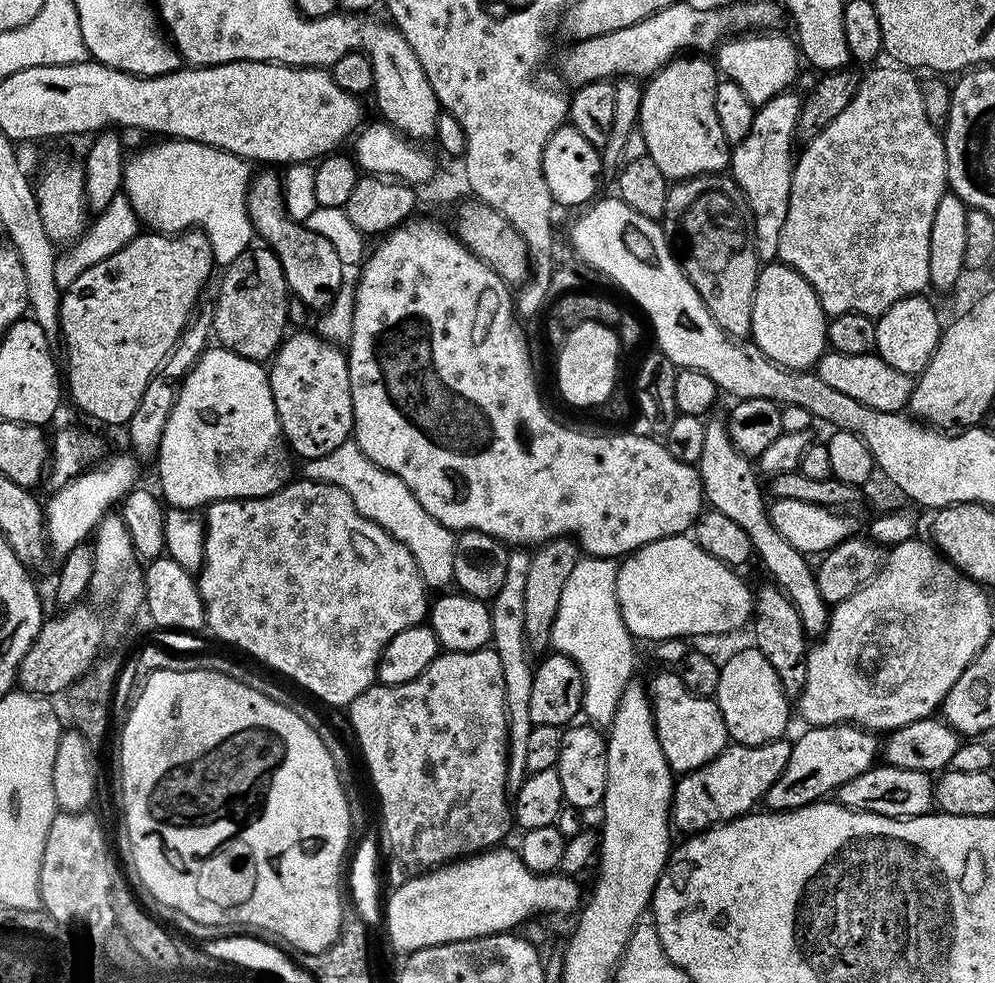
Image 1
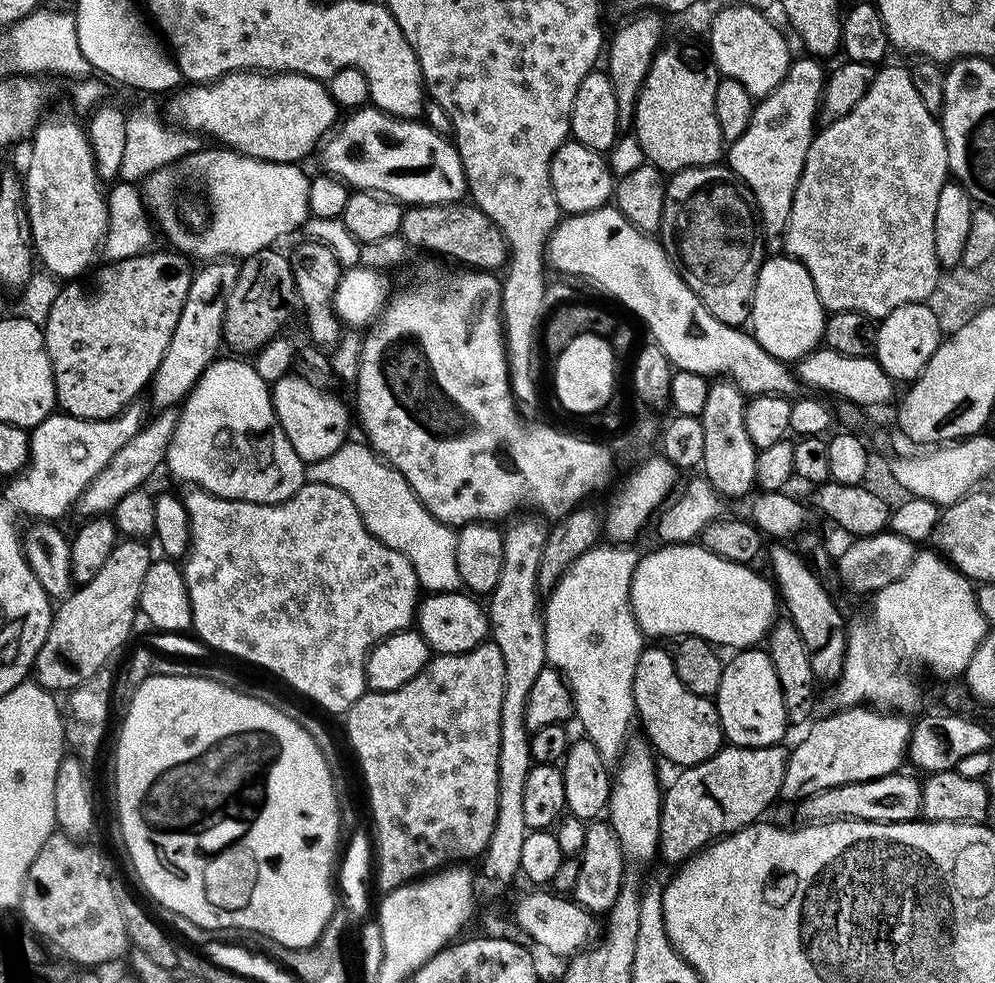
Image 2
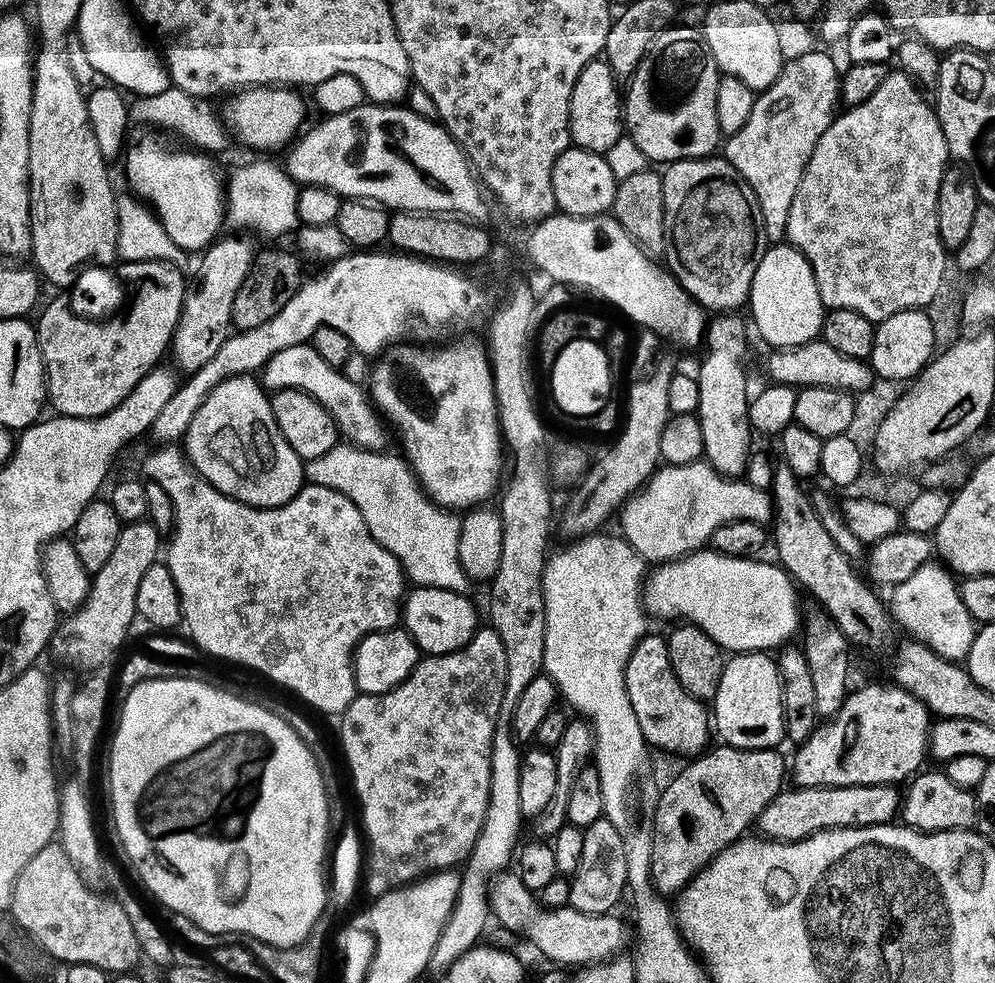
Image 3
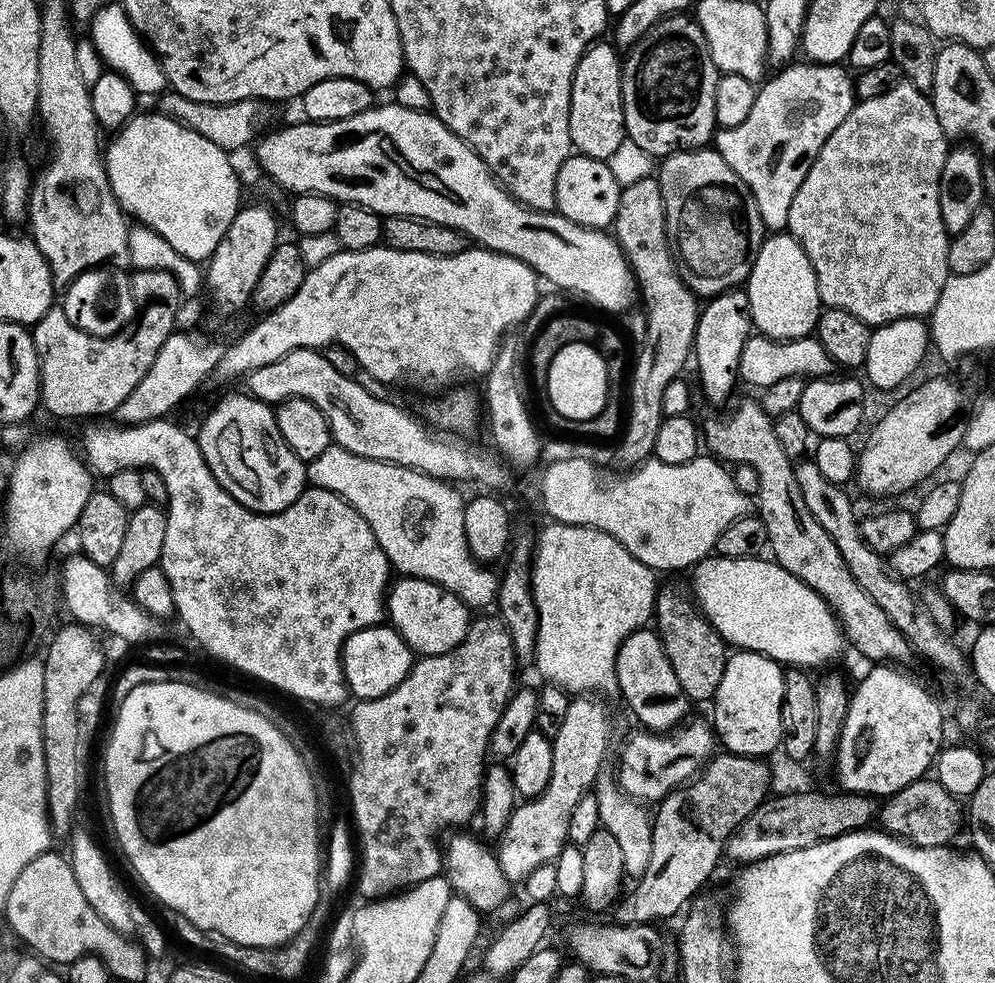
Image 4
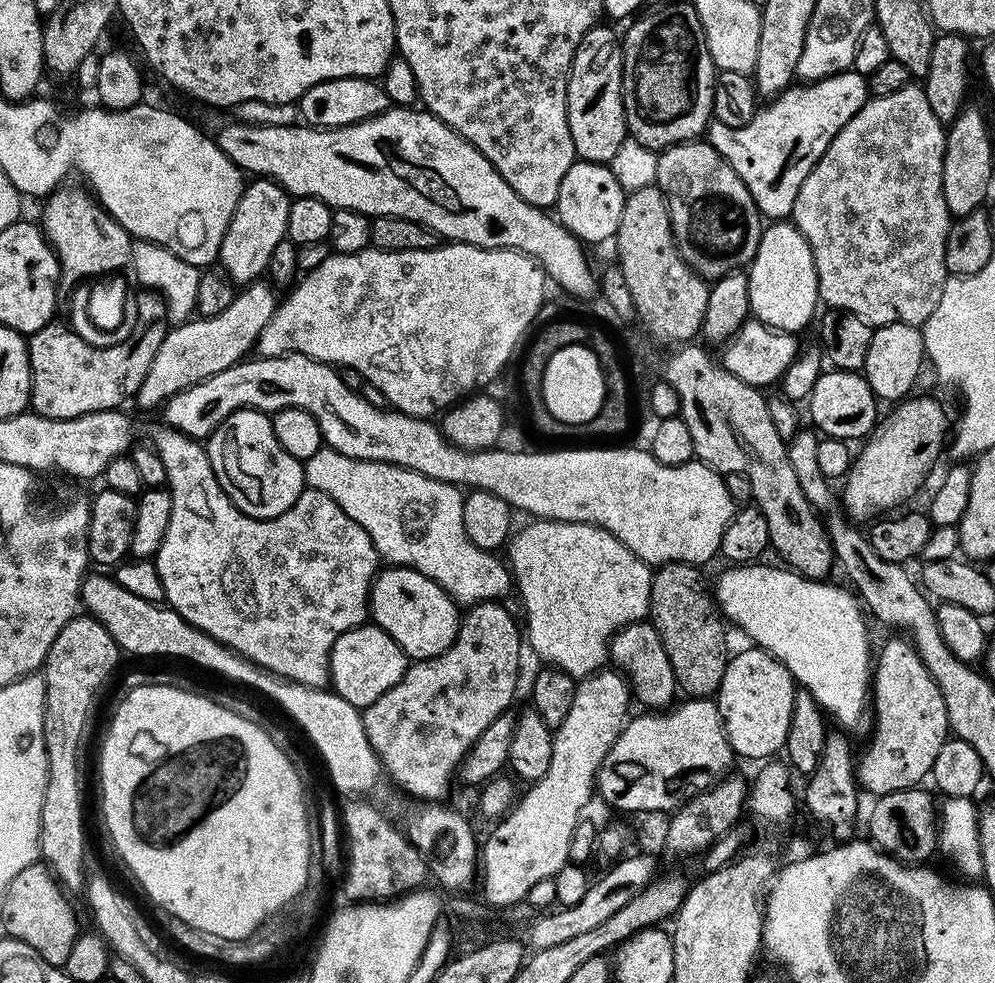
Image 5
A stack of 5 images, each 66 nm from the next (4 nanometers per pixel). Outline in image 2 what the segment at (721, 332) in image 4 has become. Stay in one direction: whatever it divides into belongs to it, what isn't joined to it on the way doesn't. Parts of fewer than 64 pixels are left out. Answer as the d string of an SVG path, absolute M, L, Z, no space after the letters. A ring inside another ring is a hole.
M720 378L709 383L706 406L699 417L702 422L702 476L724 498L744 495L747 497L756 482L758 450L746 434L745 403L745 393L741 392L739 386L727 378Z

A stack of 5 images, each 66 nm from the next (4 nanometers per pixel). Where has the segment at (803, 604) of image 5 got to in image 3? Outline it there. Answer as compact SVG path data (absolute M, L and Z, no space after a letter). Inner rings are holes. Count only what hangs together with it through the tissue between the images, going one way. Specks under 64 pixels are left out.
M701 550L691 552L683 560L666 560L655 565L647 573L642 599L649 617L661 616L664 620L676 620L697 624L699 628L729 653L762 652L776 650L787 645L792 635L797 635L802 624L802 611L796 601L797 585L779 563L767 564L764 558L727 556L721 552Z

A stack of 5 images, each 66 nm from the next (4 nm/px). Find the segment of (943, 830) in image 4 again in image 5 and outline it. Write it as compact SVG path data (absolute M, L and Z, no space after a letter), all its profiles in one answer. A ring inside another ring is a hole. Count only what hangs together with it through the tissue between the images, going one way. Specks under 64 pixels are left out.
M917 786L915 788L903 788L885 796L875 797L871 801L873 803L872 809L868 812L867 839L875 844L877 848L887 852L889 856L893 856L895 860L900 861L901 864L912 864L913 861L927 861L924 859L931 852L935 853L938 848L938 804L937 801L932 801L933 793L929 792L924 789L924 786Z

